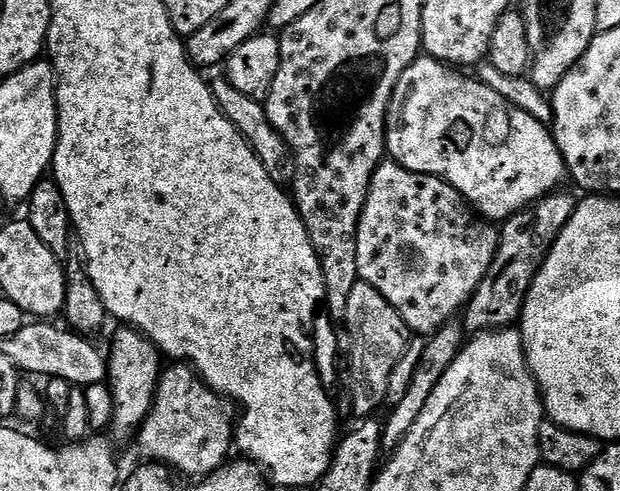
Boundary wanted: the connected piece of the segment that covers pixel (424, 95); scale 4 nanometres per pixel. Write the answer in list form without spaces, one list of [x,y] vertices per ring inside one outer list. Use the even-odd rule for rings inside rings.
[[[427,55],[417,57],[413,65],[406,67],[406,71],[402,71],[402,75],[394,87],[392,106],[388,109],[388,118],[384,128],[386,153],[391,160],[397,161],[402,167],[406,167],[406,171],[442,178],[446,183],[450,183],[450,187],[457,189],[465,201],[481,217],[493,223],[503,223],[509,217],[513,217],[518,211],[522,211],[526,206],[532,205],[536,201],[541,201],[543,197],[548,196],[550,193],[557,192],[563,186],[560,184],[566,181],[568,177],[568,168],[562,159],[562,151],[558,147],[556,138],[552,136],[552,130],[549,126],[544,125],[538,119],[534,119],[534,115],[526,115],[526,111],[514,107],[514,103],[502,99],[502,95],[498,95],[498,91],[490,91],[490,87],[486,87],[475,76],[463,77],[460,73],[463,72],[457,71],[453,66],[446,65],[442,61],[436,61],[433,57]]]

